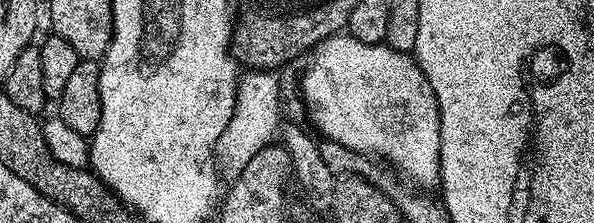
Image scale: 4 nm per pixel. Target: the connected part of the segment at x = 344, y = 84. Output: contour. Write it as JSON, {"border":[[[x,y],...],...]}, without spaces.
{"border":[[[339,34],[330,36],[326,40],[320,41],[317,48],[313,49],[309,57],[310,65],[304,68],[304,75],[300,80],[300,95],[304,101],[305,111],[308,116],[314,119],[316,127],[322,131],[321,135],[327,140],[340,142],[340,146],[348,146],[348,150],[356,150],[365,156],[373,156],[387,164],[402,177],[403,180],[410,181],[411,184],[422,190],[430,190],[439,183],[438,171],[440,170],[440,110],[436,102],[436,94],[424,74],[424,70],[414,59],[413,55],[400,50],[392,50],[385,42],[381,44],[369,44],[360,42],[356,37],[349,34]]]}

